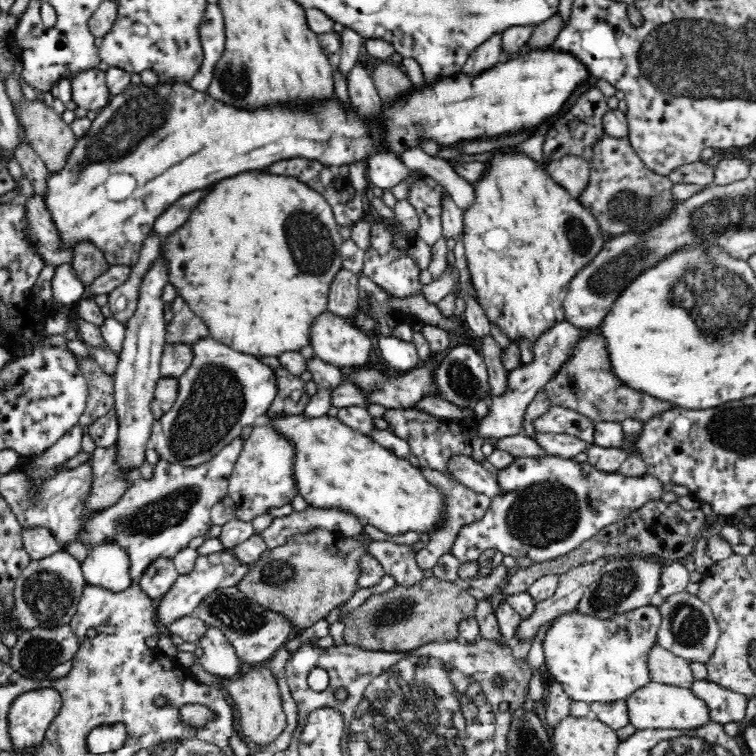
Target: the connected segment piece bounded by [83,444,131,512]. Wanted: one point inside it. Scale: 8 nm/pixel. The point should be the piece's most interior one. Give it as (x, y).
(109, 483)

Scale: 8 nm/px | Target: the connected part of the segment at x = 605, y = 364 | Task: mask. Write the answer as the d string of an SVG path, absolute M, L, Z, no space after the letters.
M588 334L588 336L582 337L571 348L569 357L558 369L558 372L555 372L555 375L546 383L543 390L546 392L551 404L574 410L587 416L594 423L620 423L626 419L636 419L645 423L649 418L676 407L670 402L658 400L657 398L651 397L649 394L638 392L637 390L626 386L623 382L620 382L618 377L612 372L606 341L600 334Z

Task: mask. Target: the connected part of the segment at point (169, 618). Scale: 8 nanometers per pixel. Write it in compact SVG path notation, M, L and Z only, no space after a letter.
M222 549L209 555L200 555L195 560L195 565L192 571L185 575L179 575L176 582L171 586L171 589L157 601L156 619L158 625L164 631L167 631L166 626L171 625L175 620L178 620L182 615L188 616L192 614L197 606L200 606L202 598L206 598L208 594L212 594L217 588L226 586L234 586L238 584L249 573L251 565L242 563L232 549Z

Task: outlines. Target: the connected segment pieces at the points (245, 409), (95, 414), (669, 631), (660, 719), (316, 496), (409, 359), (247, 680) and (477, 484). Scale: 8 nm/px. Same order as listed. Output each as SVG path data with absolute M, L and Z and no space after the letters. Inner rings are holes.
M211 337L200 339L190 344L190 347L194 351L192 364L177 378L178 396L172 408L153 422L150 446L157 451L162 461L194 467L209 462L223 446L241 434L242 428L256 425L256 418L265 415L274 402L278 385L273 368L264 365L254 355L234 350Z
M92 355L77 357L77 361L88 385L87 403L79 418L79 425L86 428L112 410L115 401L113 377L104 372Z
M688 591L671 594L667 599L656 602L661 612L661 625L657 630L657 642L670 652L685 658L688 663L699 662L707 665L715 651L720 629L714 613L708 604Z
M650 682L626 698L629 722L637 730L693 730L709 724L710 712L706 702L697 698L692 690L668 684Z
M286 414L268 418L278 433L286 435L294 442L296 458L294 462L294 479L298 485L298 495L304 497L307 505L322 509L342 509L354 513L362 524L376 526L390 536L400 536L406 532L434 532L444 526L444 508L446 495L444 491L432 485L424 475L423 470L414 468L407 458L400 458L386 450L381 444L374 442L370 436L350 428L337 416L329 415L320 418L308 418L301 414Z
M376 333L380 354L392 368L407 372L422 364L414 343L399 340L393 336L386 337Z
M268 663L245 667L237 679L231 680L226 691L234 699L234 706L240 714L242 734L248 737L252 743L267 747L286 730L288 721L283 710L280 688Z
M464 454L452 455L450 457L450 460L448 460L448 473L451 474L451 476L453 476L453 478L455 478L460 484L470 488L470 490L485 494L490 498L494 498L501 489L494 473L488 472L483 464Z

